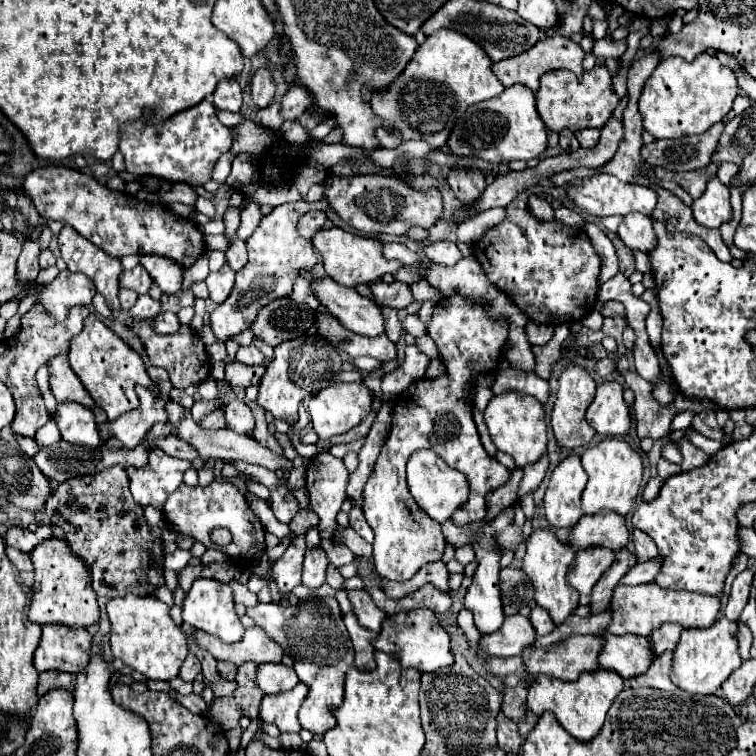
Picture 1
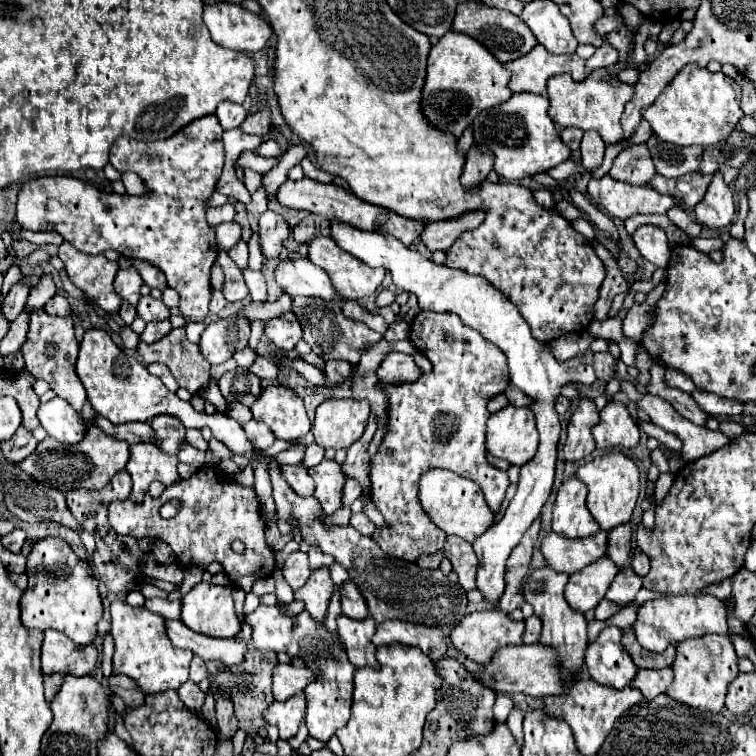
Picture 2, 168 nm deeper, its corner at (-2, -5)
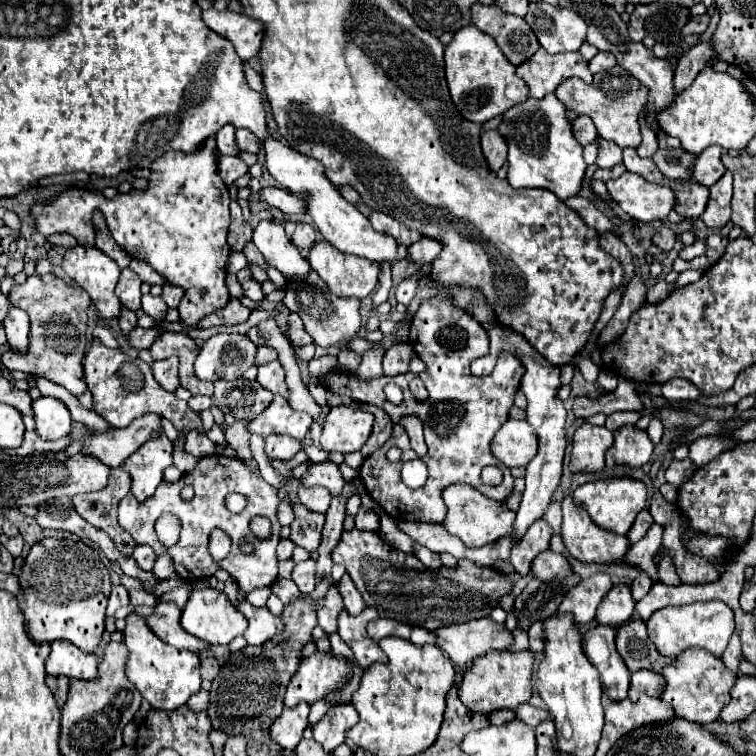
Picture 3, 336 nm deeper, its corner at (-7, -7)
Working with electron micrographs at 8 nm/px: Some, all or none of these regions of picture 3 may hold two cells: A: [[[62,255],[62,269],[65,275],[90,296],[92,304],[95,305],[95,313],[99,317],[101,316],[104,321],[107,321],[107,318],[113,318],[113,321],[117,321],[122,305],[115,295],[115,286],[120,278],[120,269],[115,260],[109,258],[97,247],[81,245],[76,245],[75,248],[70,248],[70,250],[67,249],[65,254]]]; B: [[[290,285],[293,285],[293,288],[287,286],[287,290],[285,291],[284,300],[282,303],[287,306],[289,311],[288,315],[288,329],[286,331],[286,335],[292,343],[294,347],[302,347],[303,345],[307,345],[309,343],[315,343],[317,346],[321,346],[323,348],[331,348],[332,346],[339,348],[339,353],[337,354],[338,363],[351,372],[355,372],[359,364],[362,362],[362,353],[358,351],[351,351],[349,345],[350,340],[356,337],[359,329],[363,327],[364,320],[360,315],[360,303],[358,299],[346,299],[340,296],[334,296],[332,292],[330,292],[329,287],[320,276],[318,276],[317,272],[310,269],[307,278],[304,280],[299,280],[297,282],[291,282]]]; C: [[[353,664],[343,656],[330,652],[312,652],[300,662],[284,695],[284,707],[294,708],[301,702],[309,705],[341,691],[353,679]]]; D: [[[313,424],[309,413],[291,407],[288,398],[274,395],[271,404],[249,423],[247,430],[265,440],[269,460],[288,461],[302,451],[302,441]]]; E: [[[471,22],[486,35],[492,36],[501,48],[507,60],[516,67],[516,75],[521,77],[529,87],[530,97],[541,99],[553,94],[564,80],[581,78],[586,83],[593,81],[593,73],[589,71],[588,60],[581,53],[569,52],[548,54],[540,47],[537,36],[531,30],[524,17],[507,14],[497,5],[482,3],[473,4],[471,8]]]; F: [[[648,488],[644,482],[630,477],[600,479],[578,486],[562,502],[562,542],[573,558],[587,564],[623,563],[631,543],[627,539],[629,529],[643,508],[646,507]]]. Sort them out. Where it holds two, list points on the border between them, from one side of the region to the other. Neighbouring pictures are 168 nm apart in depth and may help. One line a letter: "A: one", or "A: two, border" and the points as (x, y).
A: one
B: two, border (291, 313), (294, 311), (300, 317), (305, 331), (314, 342)
C: one
D: two, border (263, 438), (269, 434), (277, 433), (285, 434), (301, 441)
E: two, border (539, 46), (527, 59), (515, 66)
F: two, border (571, 494), (572, 501), (597, 525), (625, 535)

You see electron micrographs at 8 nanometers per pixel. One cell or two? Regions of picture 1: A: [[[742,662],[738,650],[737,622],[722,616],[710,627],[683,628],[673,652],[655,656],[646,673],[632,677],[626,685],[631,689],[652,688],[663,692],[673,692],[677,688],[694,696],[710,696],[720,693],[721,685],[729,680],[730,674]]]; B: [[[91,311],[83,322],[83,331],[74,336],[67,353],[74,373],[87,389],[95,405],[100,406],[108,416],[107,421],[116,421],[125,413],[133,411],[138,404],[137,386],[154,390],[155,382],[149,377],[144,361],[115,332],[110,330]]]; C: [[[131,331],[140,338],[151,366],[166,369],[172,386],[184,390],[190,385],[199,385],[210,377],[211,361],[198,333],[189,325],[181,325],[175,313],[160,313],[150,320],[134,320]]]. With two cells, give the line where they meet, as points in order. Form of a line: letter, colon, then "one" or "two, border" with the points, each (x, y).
A: two, border (673, 652), (670, 680), (675, 687)
B: one
C: two, border (147, 320), (149, 326), (155, 332), (162, 334), (174, 332), (180, 323)

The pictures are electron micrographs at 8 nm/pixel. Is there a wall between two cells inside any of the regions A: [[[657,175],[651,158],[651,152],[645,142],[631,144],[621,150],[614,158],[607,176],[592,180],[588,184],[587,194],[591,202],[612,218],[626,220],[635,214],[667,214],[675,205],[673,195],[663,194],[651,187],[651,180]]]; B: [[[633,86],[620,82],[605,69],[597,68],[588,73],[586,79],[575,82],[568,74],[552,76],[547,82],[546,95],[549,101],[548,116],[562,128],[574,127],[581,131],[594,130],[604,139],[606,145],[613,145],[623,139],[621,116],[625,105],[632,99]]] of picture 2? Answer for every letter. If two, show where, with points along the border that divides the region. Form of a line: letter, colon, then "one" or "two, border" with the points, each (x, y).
A: two, border (608, 175), (634, 186), (650, 187)
B: one

